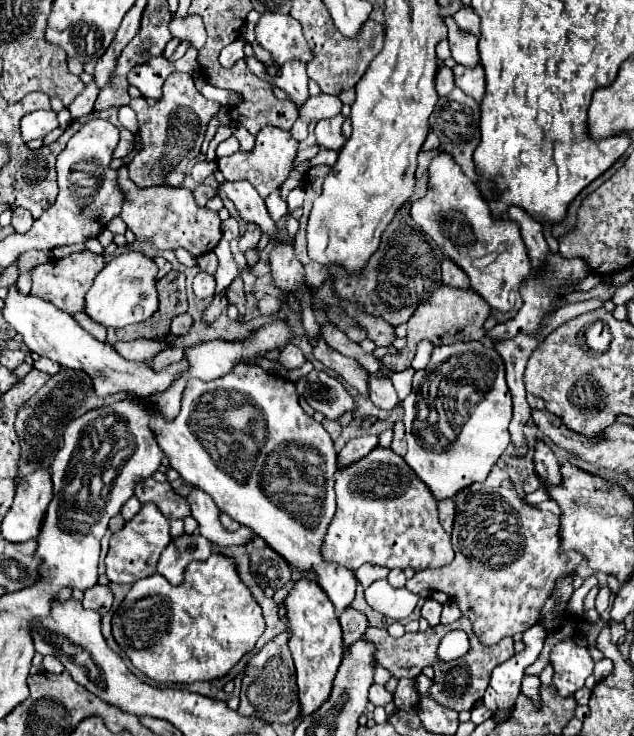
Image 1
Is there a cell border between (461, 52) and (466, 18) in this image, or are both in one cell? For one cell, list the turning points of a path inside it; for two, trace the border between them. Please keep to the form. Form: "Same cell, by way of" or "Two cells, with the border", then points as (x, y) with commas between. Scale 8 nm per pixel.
Two cells, with the border (453, 16), (453, 19), (455, 19), (457, 25), (461, 29), (463, 29), (463, 31), (471, 32), (478, 38)

